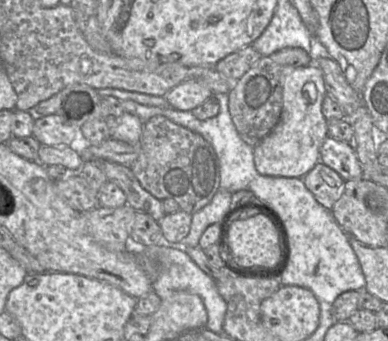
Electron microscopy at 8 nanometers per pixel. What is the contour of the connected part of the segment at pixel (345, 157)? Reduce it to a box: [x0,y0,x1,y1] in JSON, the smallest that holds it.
[320,136,363,181]

